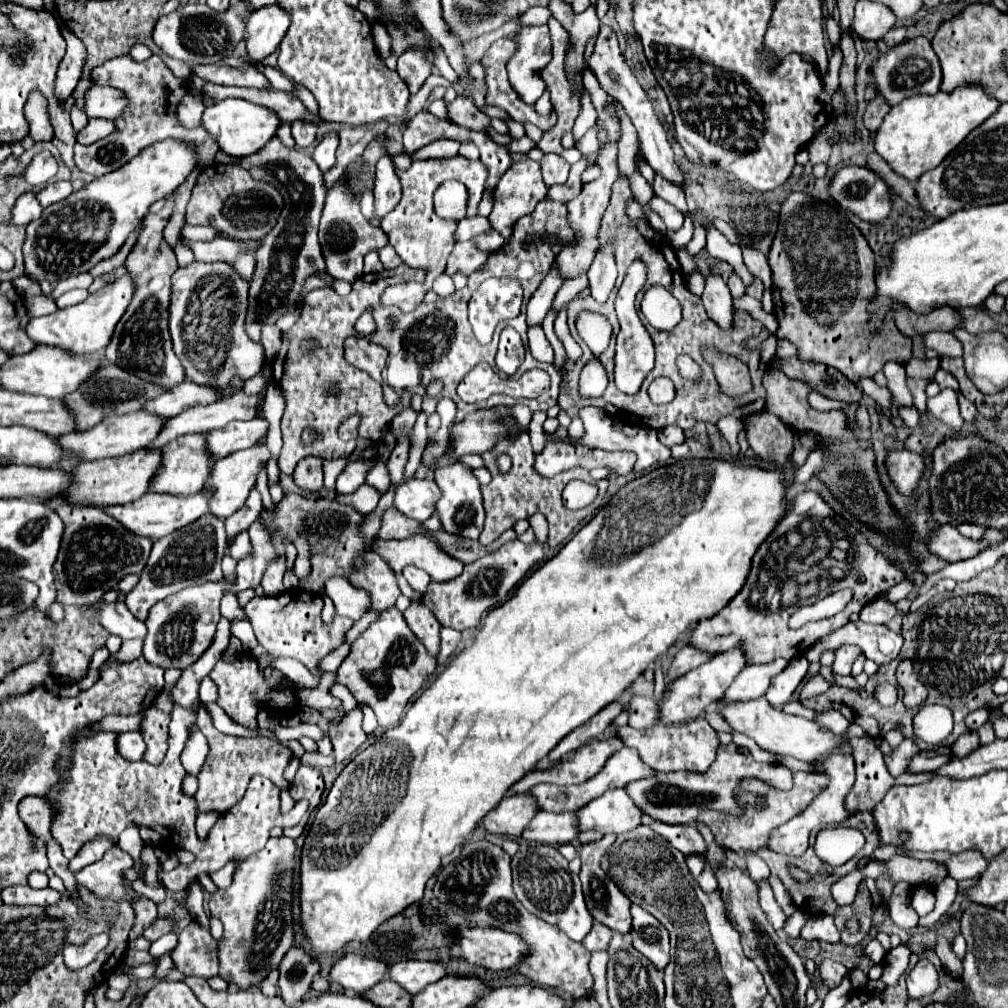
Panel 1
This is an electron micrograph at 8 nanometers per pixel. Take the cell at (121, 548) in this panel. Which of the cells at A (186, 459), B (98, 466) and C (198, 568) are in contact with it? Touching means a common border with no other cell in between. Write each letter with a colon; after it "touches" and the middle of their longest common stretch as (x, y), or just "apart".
A: apart
B: touches (83, 504)
C: touches (147, 558)

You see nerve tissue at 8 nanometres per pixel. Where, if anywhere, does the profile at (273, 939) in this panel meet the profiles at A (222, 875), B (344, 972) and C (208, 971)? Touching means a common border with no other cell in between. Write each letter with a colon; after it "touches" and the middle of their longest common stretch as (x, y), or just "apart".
A: touches (231, 880)
B: apart
C: touches (218, 958)

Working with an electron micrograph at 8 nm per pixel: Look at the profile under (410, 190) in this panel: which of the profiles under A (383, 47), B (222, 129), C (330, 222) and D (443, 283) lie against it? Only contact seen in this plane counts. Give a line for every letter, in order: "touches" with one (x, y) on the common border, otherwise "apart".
A: apart
B: apart
C: touches (385, 233)
D: touches (436, 277)

